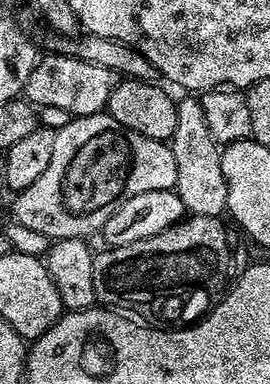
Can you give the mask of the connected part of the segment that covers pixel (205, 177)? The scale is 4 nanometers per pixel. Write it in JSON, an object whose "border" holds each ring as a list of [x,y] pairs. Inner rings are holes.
{"border":[[[185,96],[177,102],[177,120],[171,145],[177,173],[175,189],[186,211],[190,215],[212,218],[224,215],[227,210],[227,180],[223,180],[222,147],[211,136],[211,128],[207,128],[200,97]]]}

